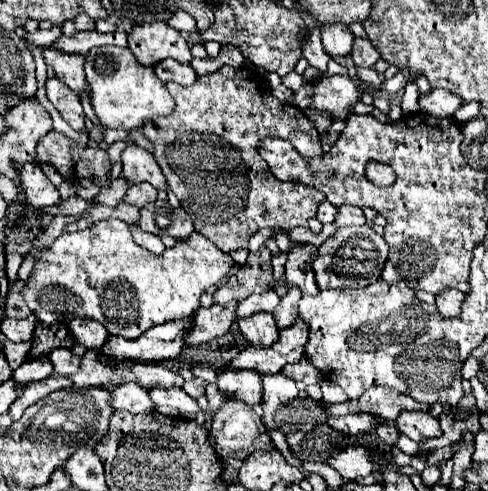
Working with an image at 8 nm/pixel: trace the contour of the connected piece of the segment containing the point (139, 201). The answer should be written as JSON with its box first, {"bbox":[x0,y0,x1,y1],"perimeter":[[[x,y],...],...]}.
{"bbox":[123,184,157,208],"perimeter":[[[129,184],[127,194],[123,198],[123,202],[137,206],[137,208],[143,208],[143,204],[151,200],[157,200],[157,190],[151,184]]]}

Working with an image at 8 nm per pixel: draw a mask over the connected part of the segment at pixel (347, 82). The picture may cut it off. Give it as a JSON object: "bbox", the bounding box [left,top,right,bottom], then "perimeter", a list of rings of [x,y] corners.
{"bbox":[311,76,361,120],"perimeter":[[[329,76],[313,80],[311,110],[327,112],[333,120],[347,120],[351,116],[351,106],[361,100],[361,94],[349,76]]]}

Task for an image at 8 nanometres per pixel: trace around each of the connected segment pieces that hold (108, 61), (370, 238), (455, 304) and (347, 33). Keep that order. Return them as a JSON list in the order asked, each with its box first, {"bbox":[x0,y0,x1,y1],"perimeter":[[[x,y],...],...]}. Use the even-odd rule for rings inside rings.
[{"bbox":[85,48,175,128],"perimeter":[[[91,48],[85,56],[85,74],[91,86],[91,102],[95,114],[107,128],[141,128],[145,120],[151,120],[153,116],[167,116],[175,108],[165,84],[155,76],[155,72],[149,66],[143,66],[139,60],[135,60],[135,54],[129,48]]]},{"bbox":[313,226,387,290],"perimeter":[[[349,226],[339,228],[331,238],[319,246],[319,258],[313,262],[317,284],[321,290],[329,288],[365,288],[381,278],[387,262],[387,242],[369,226]]]},{"bbox":[435,290,463,318],"perimeter":[[[443,290],[441,294],[435,296],[437,298],[437,310],[441,312],[441,316],[445,318],[457,318],[461,314],[461,306],[463,306],[463,292],[457,290]]]},{"bbox":[321,24,355,56],"perimeter":[[[331,24],[321,28],[321,40],[329,56],[345,56],[351,52],[351,44],[355,36],[345,24]]]}]

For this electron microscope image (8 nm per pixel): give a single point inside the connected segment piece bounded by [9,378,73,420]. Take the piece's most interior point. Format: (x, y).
(36, 391)

